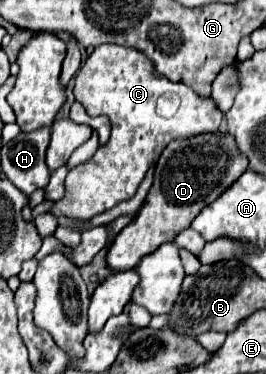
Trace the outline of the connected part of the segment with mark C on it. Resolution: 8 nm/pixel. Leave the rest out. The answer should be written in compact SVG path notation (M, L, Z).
M101 44L93 50L93 54L83 62L79 74L77 74L77 86L73 88L75 100L85 106L85 110L91 116L105 114L111 120L111 138L107 144L103 144L93 158L87 162L75 166L69 170L65 178L67 194L63 200L59 200L51 212L55 216L67 214L73 218L93 218L105 210L111 210L123 200L133 198L139 184L143 182L147 170L153 162L161 156L161 152L179 138L191 138L197 134L213 134L219 130L219 124L223 120L223 112L215 106L213 96L199 96L191 86L183 82L171 82L163 74L159 74L153 66L153 60L149 60L141 50L135 50L131 46L117 46L117 44Z

